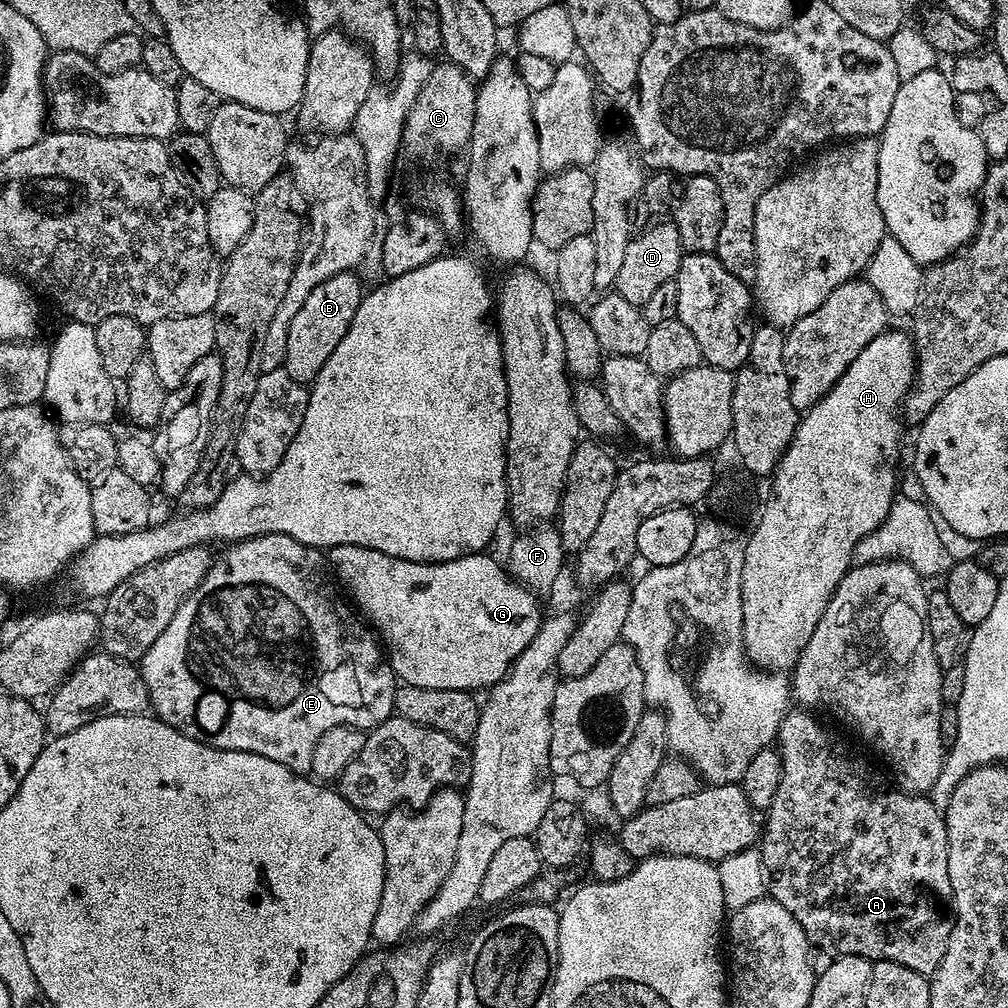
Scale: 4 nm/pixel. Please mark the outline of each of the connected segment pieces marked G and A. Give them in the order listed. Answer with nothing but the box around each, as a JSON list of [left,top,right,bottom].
[[326,546,542,693],[758,710,954,977]]

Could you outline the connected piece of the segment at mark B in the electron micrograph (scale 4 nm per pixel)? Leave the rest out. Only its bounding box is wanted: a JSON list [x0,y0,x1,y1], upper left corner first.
[282,271,365,386]

